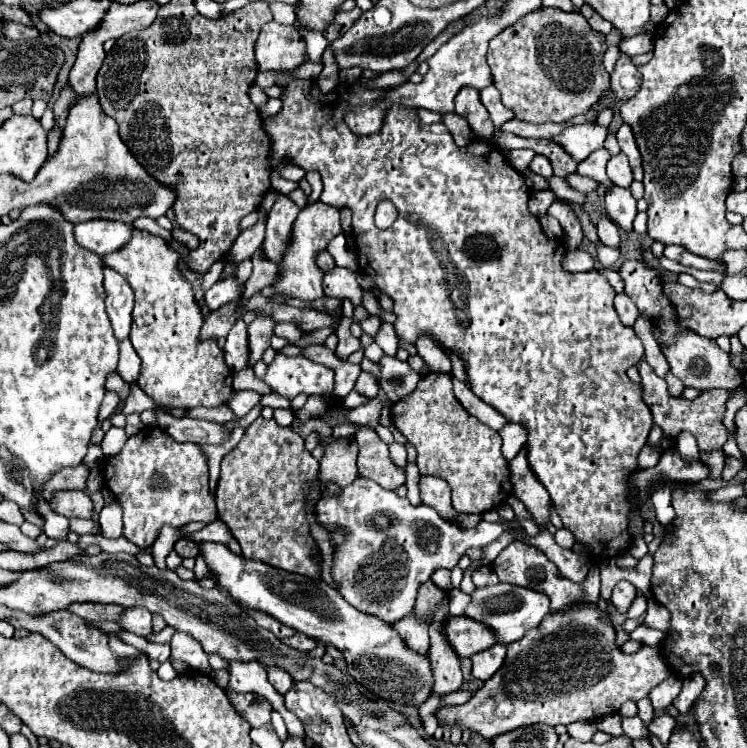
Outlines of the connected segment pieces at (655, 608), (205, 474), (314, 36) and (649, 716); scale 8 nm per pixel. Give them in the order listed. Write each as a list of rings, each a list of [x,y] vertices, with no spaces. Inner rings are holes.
[[[651,598],[651,600],[649,600],[649,608],[647,608],[647,616],[645,616],[643,624],[649,626],[649,628],[667,632],[667,630],[669,630],[669,612],[667,612],[667,608],[661,606],[661,604],[657,604],[657,602]]]
[[[157,426],[147,428],[147,432],[141,430],[137,436],[131,436],[121,452],[111,458],[104,458],[103,470],[105,486],[123,506],[123,538],[127,538],[139,548],[153,546],[165,524],[179,528],[189,522],[213,522],[217,518],[215,498],[211,496],[209,502],[209,464],[205,452],[193,442],[175,442],[165,430]]]
[[[299,30],[301,36],[307,42],[307,52],[309,52],[309,60],[321,60],[323,50],[329,46],[327,38],[321,32],[311,32],[311,30]]]
[[[641,698],[641,700],[637,702],[637,706],[639,706],[639,718],[641,718],[645,724],[649,724],[649,722],[653,720],[653,716],[655,716],[655,710],[653,710],[653,706],[651,706],[651,700],[649,700],[649,698]]]

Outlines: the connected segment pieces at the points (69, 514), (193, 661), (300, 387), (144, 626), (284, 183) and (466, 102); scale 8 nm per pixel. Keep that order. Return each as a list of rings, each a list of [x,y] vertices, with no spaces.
[[[67,492],[67,494],[55,494],[51,500],[51,510],[65,518],[93,518],[93,502],[91,498],[83,492]]]
[[[175,632],[169,646],[171,646],[171,658],[173,660],[183,660],[183,662],[191,664],[191,668],[197,672],[209,672],[207,654],[195,642],[195,638],[187,638],[187,634]]]
[[[277,354],[267,368],[265,382],[281,396],[295,398],[297,394],[327,396],[333,392],[335,374],[323,364],[315,364],[303,356]]]
[[[125,608],[117,620],[117,624],[137,636],[151,634],[151,612],[147,608]]]
[[[273,170],[273,172],[271,173],[270,180],[272,188],[286,195],[288,195],[290,192],[298,187],[297,182],[284,179],[275,170]]]
[[[461,90],[455,98],[455,112],[463,118],[467,118],[471,130],[479,136],[491,136],[493,134],[493,122],[485,110],[485,106],[479,100],[477,90]]]

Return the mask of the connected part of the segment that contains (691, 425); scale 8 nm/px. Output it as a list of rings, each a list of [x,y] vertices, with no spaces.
[[[641,360],[639,362],[639,374],[641,374],[641,388],[643,388],[643,402],[649,406],[653,414],[653,422],[663,428],[665,434],[671,438],[677,438],[683,430],[689,430],[697,442],[699,450],[721,450],[727,442],[727,428],[723,426],[723,414],[725,414],[725,402],[731,392],[727,390],[705,390],[697,400],[685,400],[685,398],[671,398],[667,392],[667,382],[653,374],[651,366]]]

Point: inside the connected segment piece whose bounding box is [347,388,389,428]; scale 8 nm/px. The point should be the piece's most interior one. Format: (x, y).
(368, 414)

